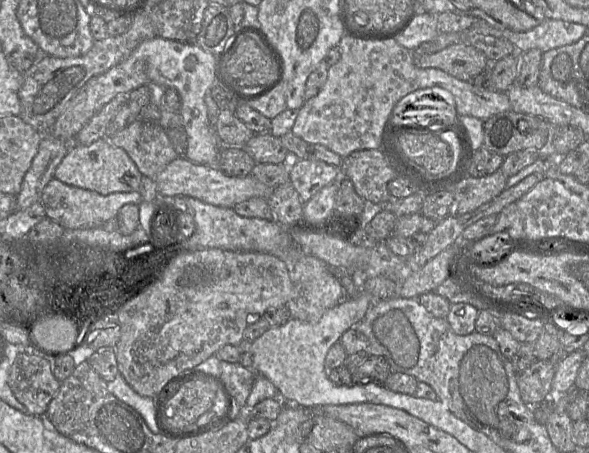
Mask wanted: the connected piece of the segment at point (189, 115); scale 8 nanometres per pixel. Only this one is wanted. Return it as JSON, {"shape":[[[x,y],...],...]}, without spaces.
{"shape":[[[156,36],[142,41],[132,51],[130,56],[119,64],[125,73],[132,75],[134,73],[134,64],[138,60],[145,62],[145,73],[149,82],[153,82],[163,88],[173,88],[180,96],[181,106],[179,113],[187,136],[185,157],[200,165],[217,167],[217,159],[222,149],[222,144],[215,128],[209,121],[205,103],[205,95],[211,90],[215,82],[215,56],[205,52],[195,43],[182,43]]]}

